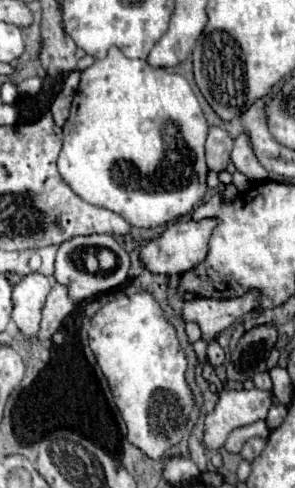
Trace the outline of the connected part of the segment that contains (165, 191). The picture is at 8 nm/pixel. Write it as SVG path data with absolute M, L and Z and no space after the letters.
M112 47L104 59L82 71L80 87L74 95L70 117L64 123L64 147L58 157L58 171L72 191L86 203L122 215L132 227L162 227L192 213L204 199L208 185L208 165L204 143L208 123L188 81L164 67L130 59Z

